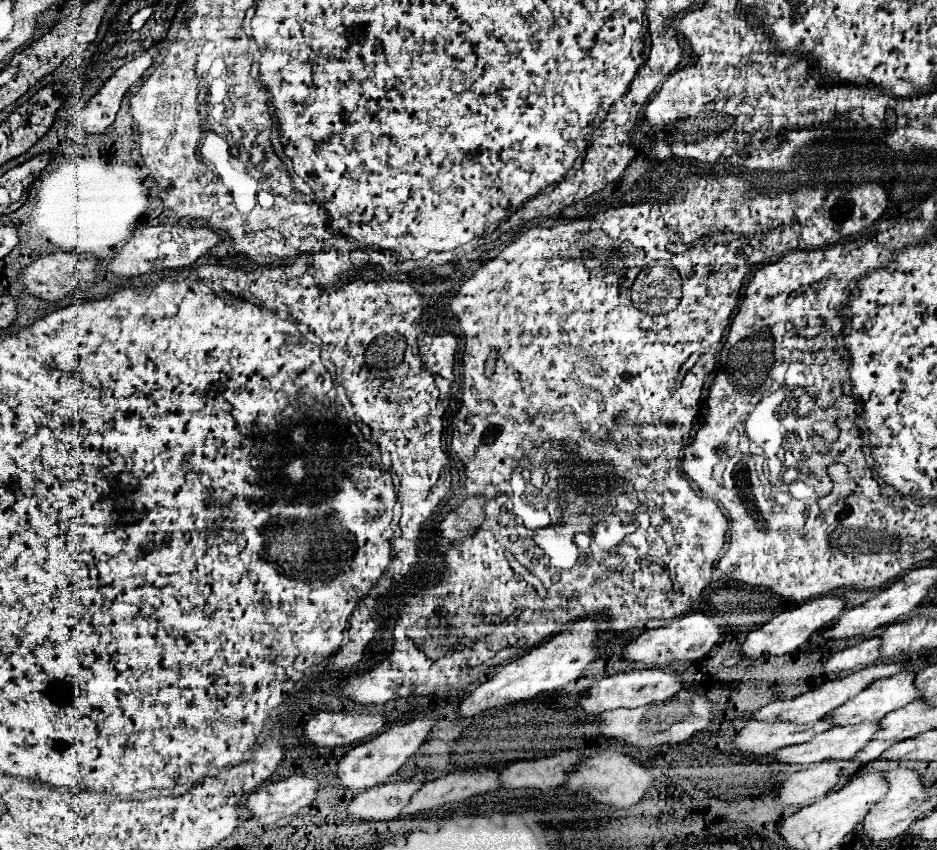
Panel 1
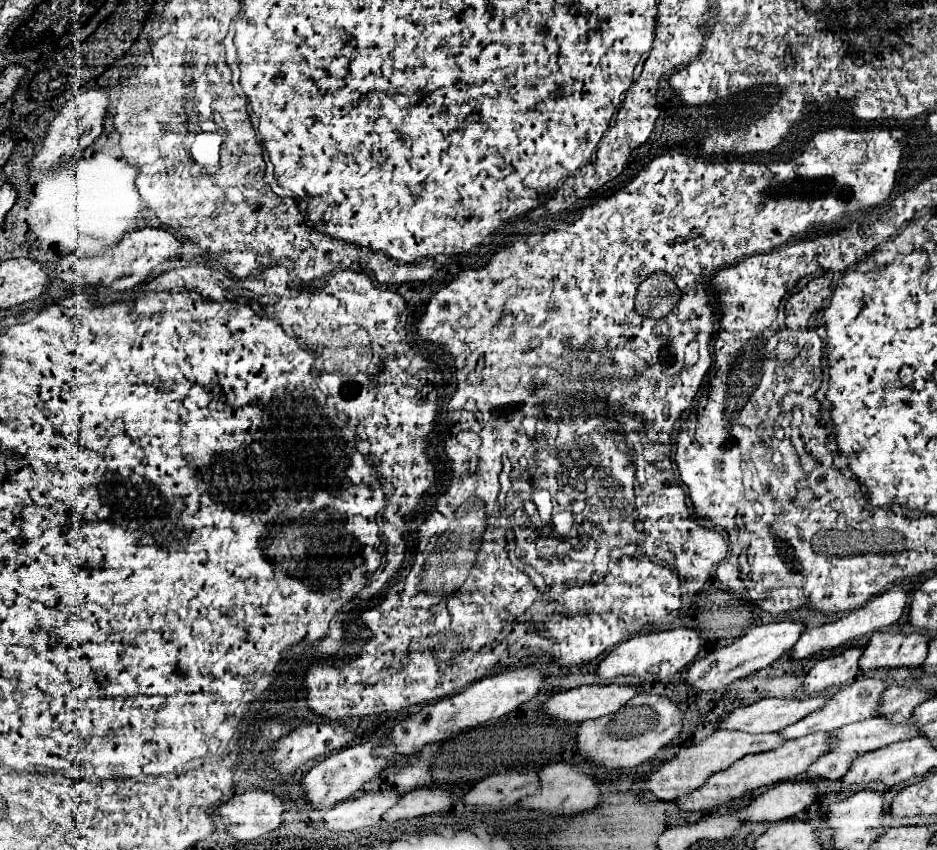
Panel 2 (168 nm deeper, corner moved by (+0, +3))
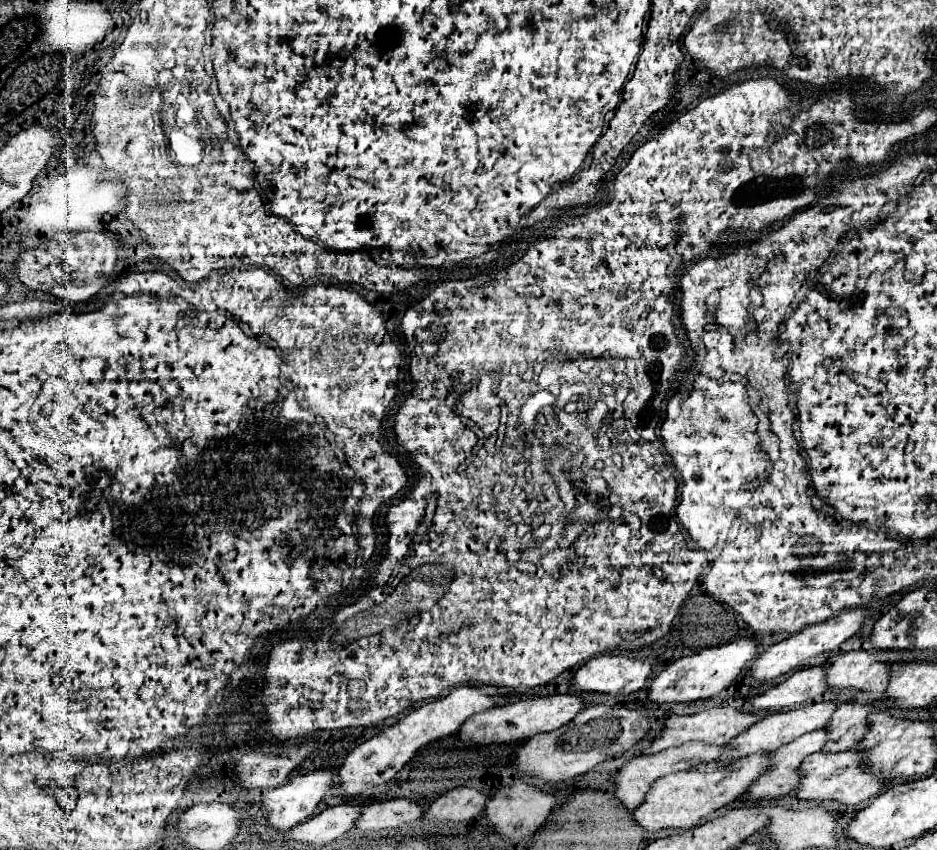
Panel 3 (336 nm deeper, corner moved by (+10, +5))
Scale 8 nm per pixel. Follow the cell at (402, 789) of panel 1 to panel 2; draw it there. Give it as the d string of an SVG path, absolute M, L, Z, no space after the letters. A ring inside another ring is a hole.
M394 790L366 792L360 798L340 802L332 806L324 820L334 832L352 832L358 828L374 826L382 820L382 814L390 810L400 800L400 794Z

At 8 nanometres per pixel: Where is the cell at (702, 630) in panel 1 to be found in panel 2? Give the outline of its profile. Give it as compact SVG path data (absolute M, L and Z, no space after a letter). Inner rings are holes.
M674 628L662 632L650 632L634 636L622 644L618 644L598 666L598 674L602 680L612 680L620 674L636 674L642 684L654 684L676 676L684 666L688 666L696 654L700 652L702 638L692 628Z

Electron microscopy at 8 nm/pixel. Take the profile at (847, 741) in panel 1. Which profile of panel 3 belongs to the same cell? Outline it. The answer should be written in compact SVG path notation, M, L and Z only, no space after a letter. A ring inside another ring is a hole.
M762 752L762 754L752 754L748 758L742 758L734 762L732 766L722 768L712 774L676 772L676 774L658 778L654 786L650 786L642 806L632 810L632 818L648 832L660 832L660 830L670 830L670 828L684 828L684 830L692 828L700 824L712 812L738 800L748 790L748 786L766 770L768 762L770 762L768 752Z

